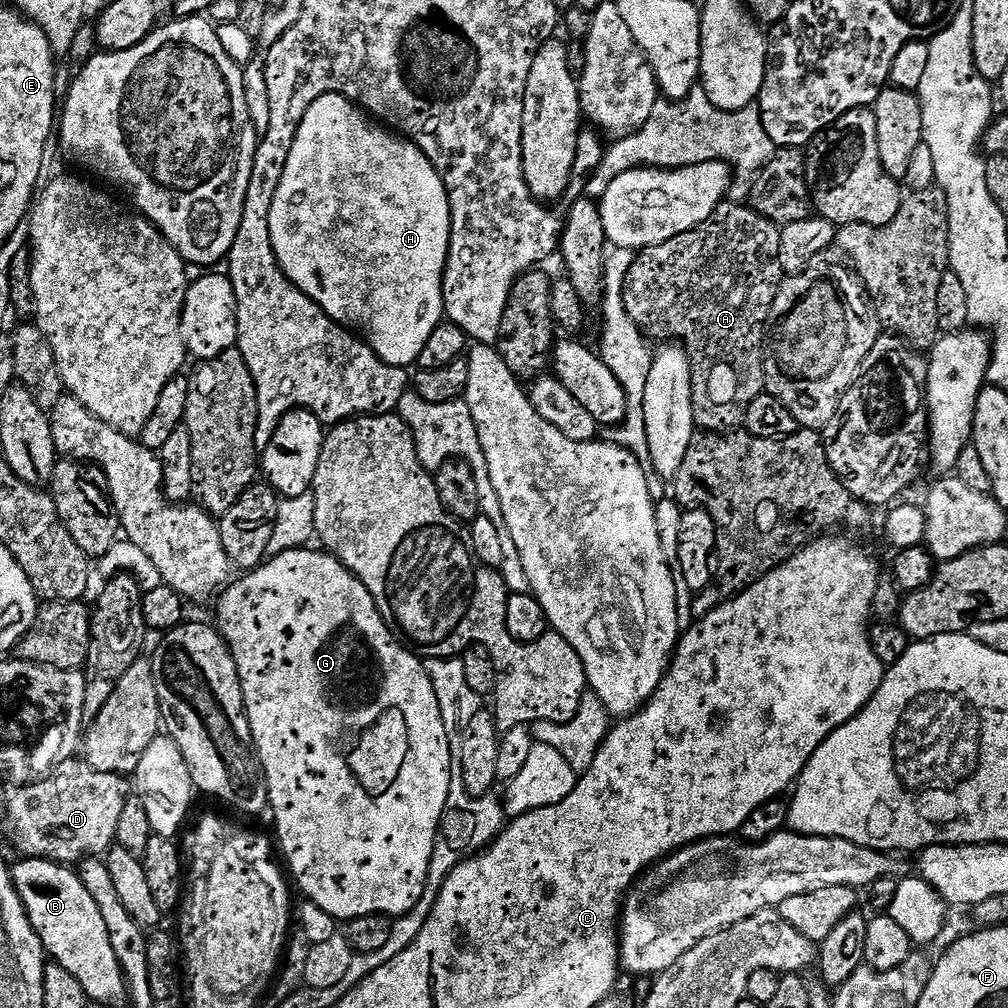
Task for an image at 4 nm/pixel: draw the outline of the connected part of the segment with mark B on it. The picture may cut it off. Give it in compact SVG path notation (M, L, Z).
M24 858L20 865L11 869L12 882L24 908L28 911L30 922L44 944L44 951L52 956L57 965L65 968L71 976L78 978L84 995L89 1001L112 1004L125 999L126 985L124 971L120 968L110 946L110 934L98 902L90 898L84 881L71 867L57 864L54 860Z

